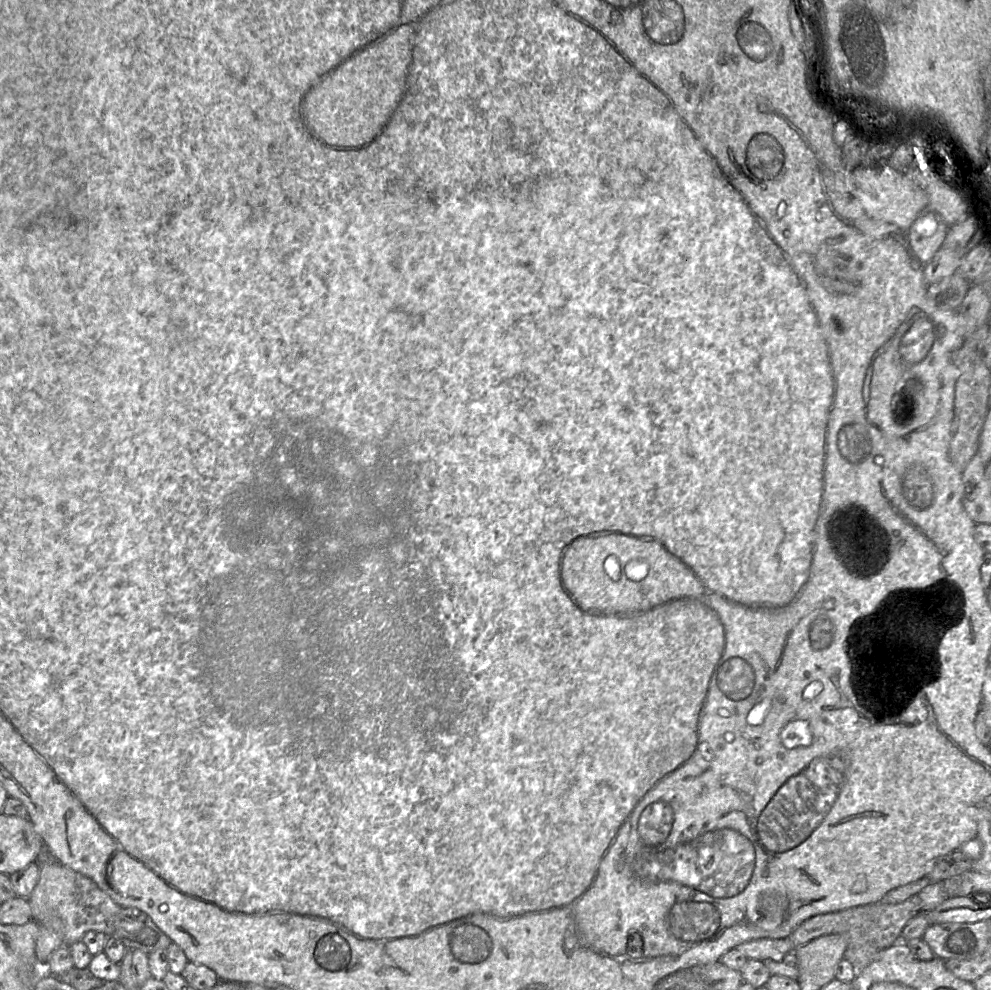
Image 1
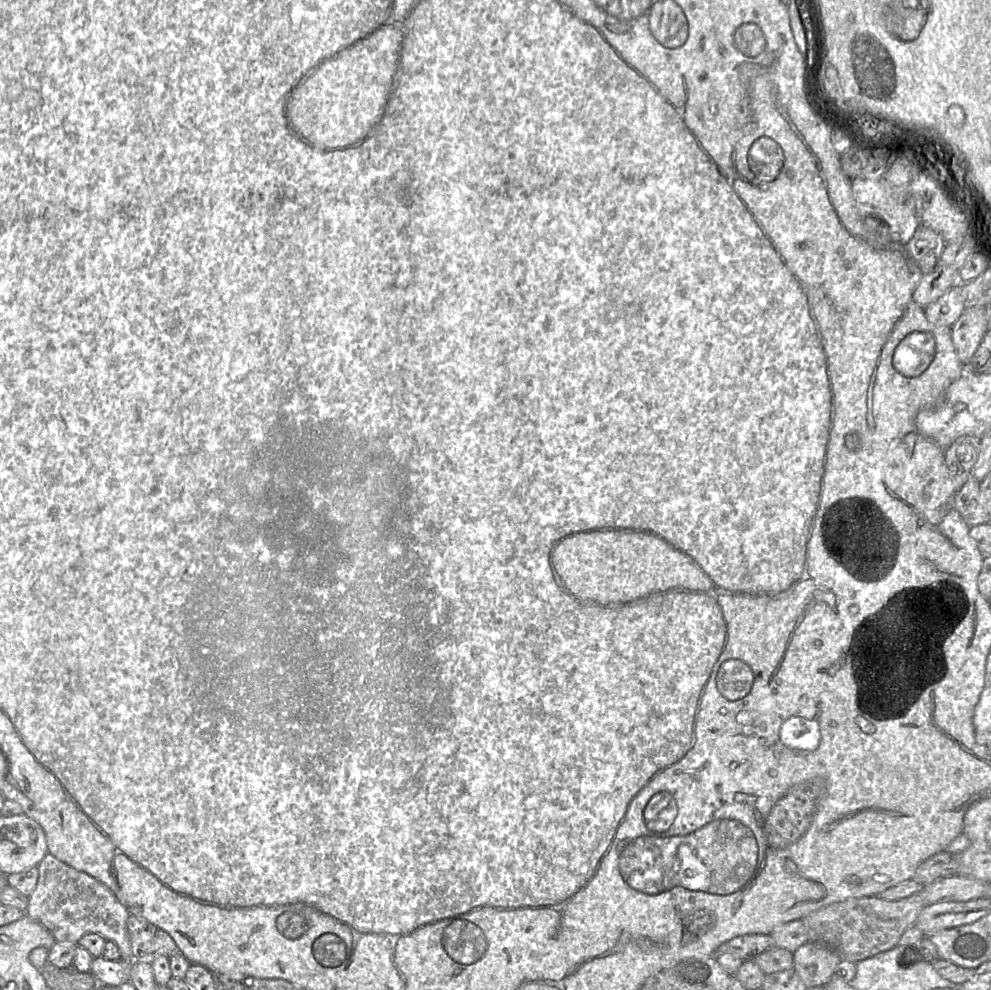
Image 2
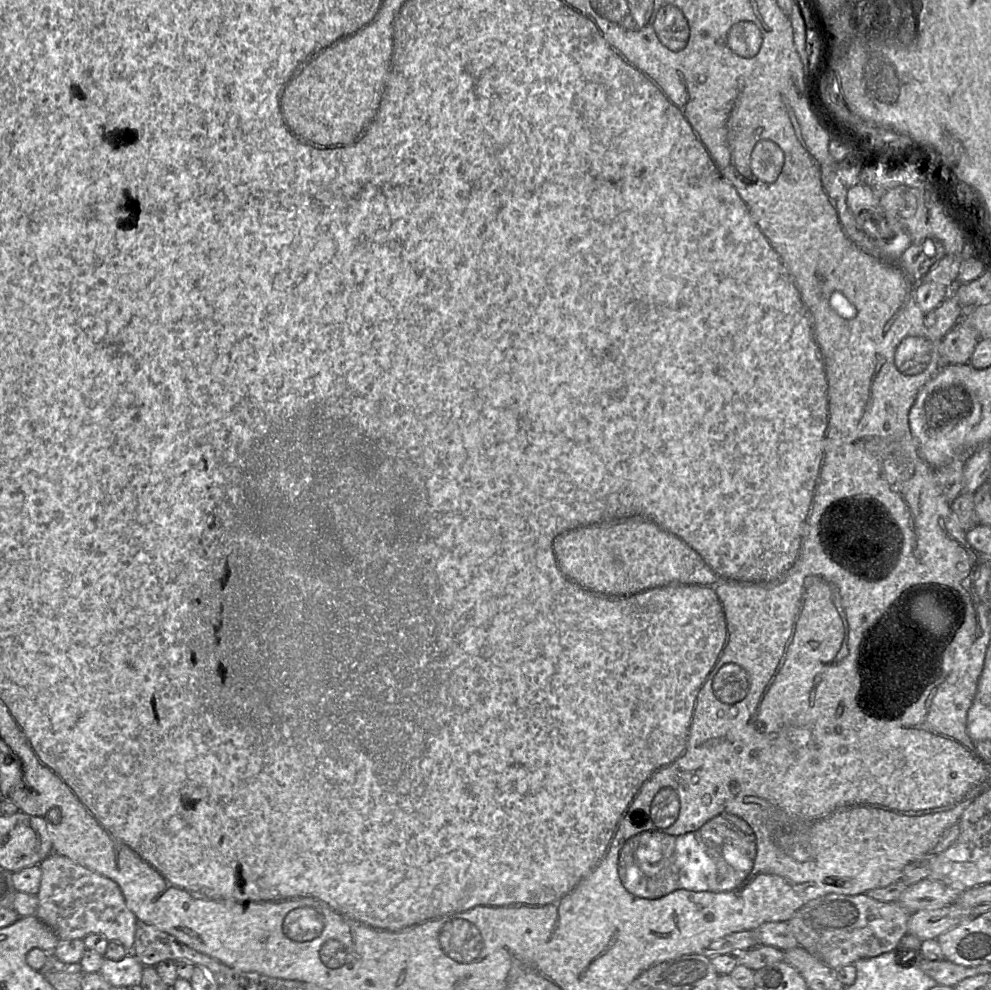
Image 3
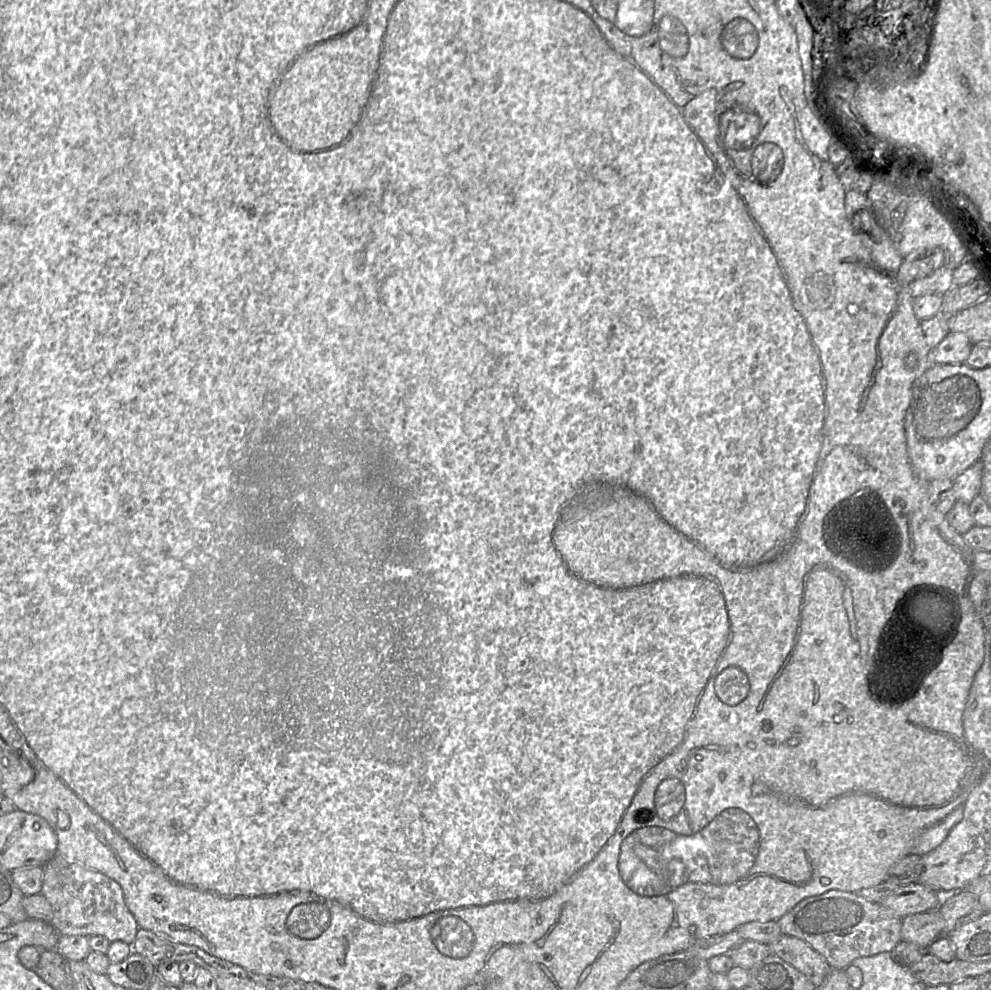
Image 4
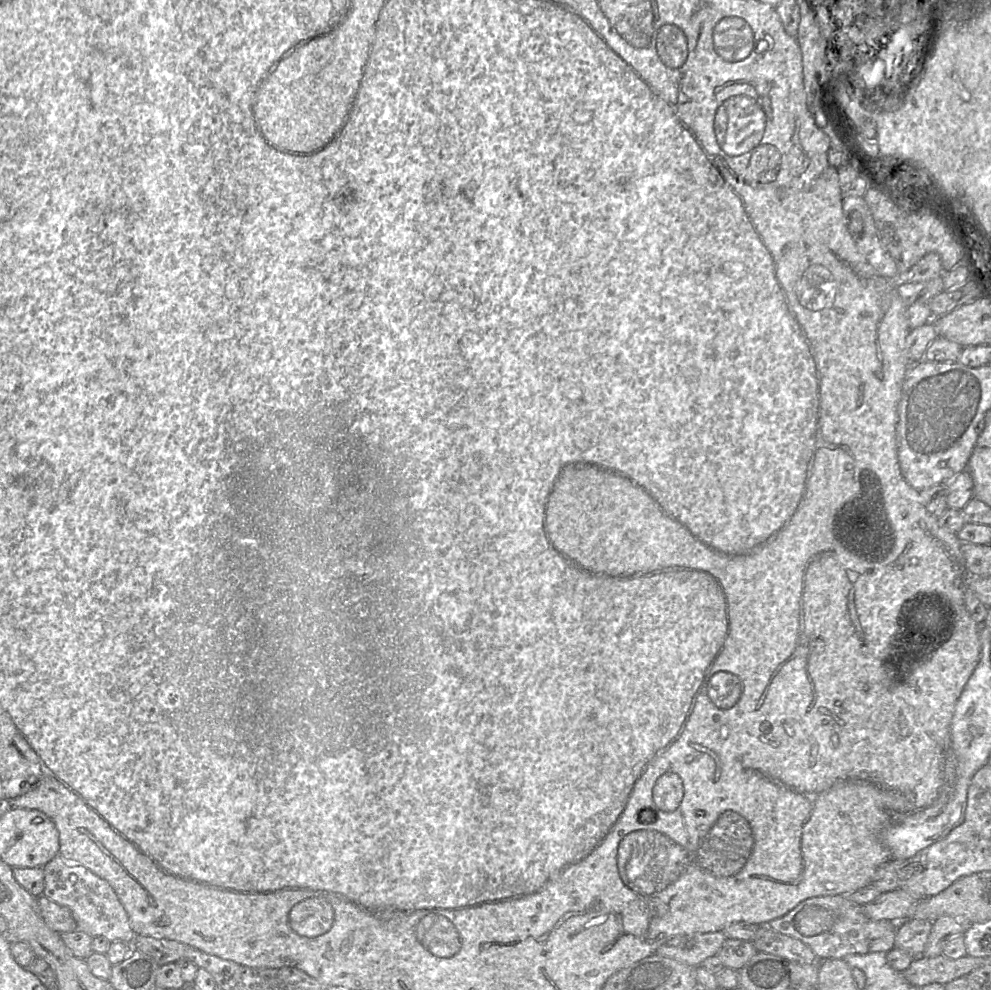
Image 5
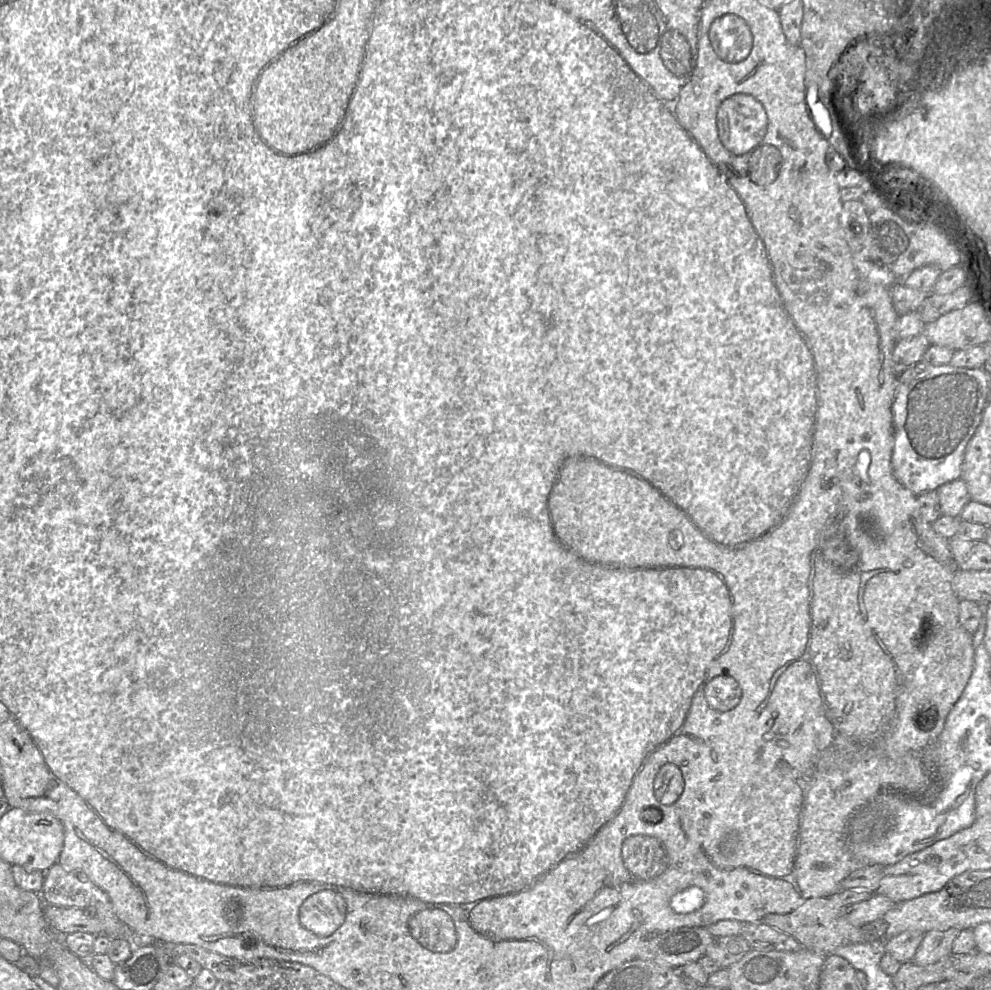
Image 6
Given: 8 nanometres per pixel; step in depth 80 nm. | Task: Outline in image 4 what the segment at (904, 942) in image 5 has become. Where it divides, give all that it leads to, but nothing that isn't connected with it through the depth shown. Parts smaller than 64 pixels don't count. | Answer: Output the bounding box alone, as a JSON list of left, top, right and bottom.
[902,910,944,950]

